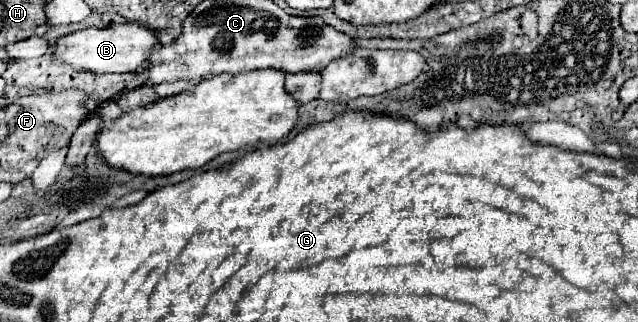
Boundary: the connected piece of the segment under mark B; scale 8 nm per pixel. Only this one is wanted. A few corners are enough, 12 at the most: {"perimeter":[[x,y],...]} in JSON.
{"perimeter":[[113,23],[61,37],[55,57],[93,73],[149,67],[157,33]]}

